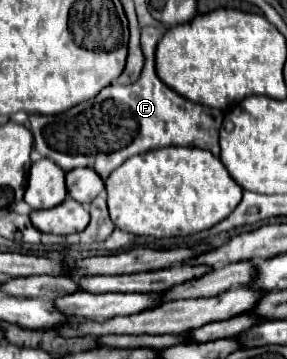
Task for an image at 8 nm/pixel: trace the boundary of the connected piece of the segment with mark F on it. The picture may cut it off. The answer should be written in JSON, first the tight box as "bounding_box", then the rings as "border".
{"bounding_box":[30,27,222,179],"border":[[[142,27],[140,45],[144,53],[144,69],[136,83],[112,83],[94,99],[84,101],[62,115],[30,115],[34,149],[42,157],[52,159],[64,171],[74,167],[90,167],[102,179],[106,179],[128,157],[158,147],[202,147],[218,157],[218,131],[222,125],[222,111],[192,103],[158,79],[154,69],[154,53],[162,35],[164,31],[160,27]]]}

